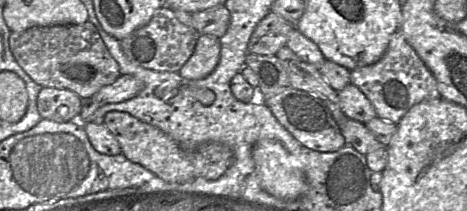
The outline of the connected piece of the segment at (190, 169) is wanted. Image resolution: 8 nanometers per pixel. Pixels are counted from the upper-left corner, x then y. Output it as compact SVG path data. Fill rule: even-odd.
M111 111L103 118L103 124L118 141L122 154L159 178L170 183L187 183L196 178L216 180L232 165L232 150L225 144L210 142L198 147L183 147L161 129L147 124L127 112Z

